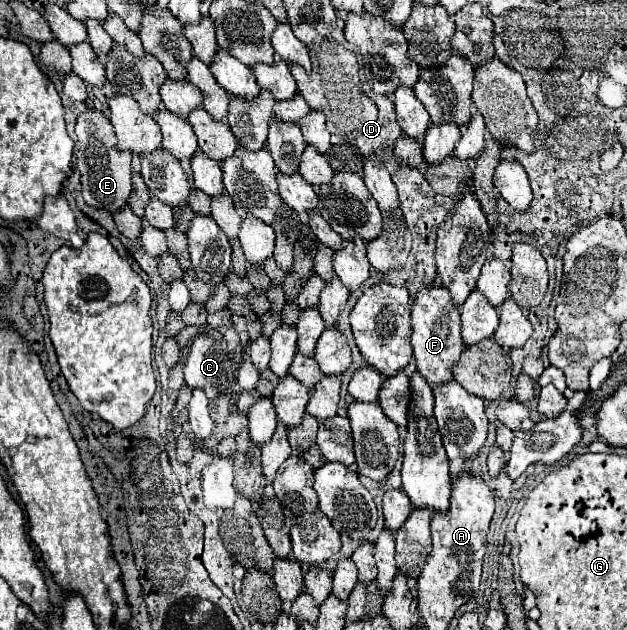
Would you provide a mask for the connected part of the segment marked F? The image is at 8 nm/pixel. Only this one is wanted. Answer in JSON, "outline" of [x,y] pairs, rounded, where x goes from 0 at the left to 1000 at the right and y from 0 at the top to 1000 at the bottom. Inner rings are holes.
{"outline":[[[681,456],[668,465],[665,475],[656,478],[656,548],[659,567],[665,576],[665,589],[678,598],[678,605],[694,617],[722,602],[722,579],[732,573],[738,557],[735,538],[735,510],[732,490],[719,481],[716,462],[707,456]]]}

